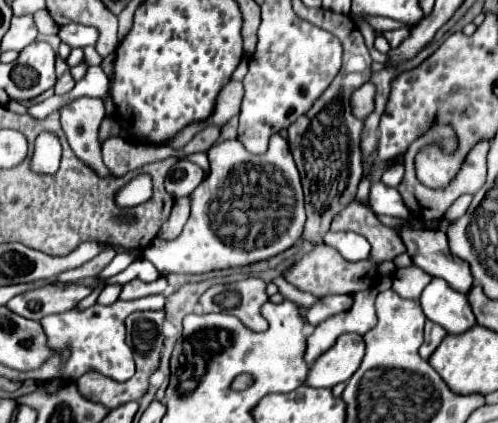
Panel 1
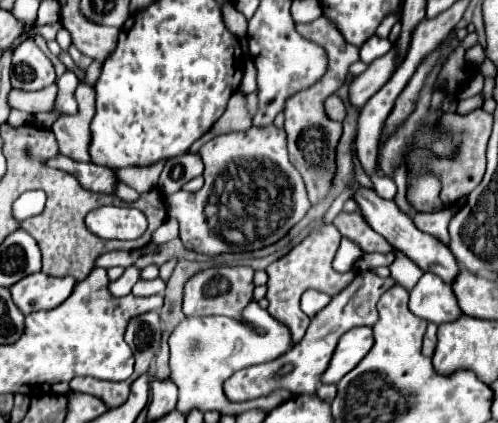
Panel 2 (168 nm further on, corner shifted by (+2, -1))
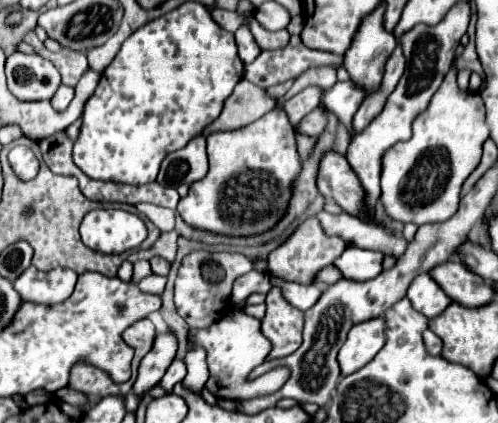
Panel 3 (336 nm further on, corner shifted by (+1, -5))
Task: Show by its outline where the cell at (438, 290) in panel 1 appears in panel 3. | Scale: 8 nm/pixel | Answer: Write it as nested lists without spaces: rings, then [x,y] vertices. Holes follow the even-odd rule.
[[[420,274],[418,278],[414,278],[408,288],[408,300],[412,302],[412,308],[426,318],[436,318],[452,302],[430,274]]]

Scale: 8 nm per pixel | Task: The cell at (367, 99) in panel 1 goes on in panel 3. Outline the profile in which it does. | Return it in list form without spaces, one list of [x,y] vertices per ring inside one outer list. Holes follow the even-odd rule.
[[[318,106],[316,110],[312,110],[304,120],[302,120],[302,132],[304,134],[310,134],[310,136],[318,136],[324,132],[328,124],[328,116],[326,116],[326,108]]]

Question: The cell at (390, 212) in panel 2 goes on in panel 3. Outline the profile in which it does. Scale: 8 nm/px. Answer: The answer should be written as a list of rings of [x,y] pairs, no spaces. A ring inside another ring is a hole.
[[[326,152],[320,164],[318,190],[324,198],[332,198],[336,204],[340,204],[350,216],[374,226],[382,226],[374,214],[368,214],[370,210],[366,206],[366,190],[342,154]]]

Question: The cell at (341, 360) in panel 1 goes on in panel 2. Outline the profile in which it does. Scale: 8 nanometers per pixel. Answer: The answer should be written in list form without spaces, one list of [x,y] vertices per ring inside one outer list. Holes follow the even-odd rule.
[[[357,326],[349,330],[345,336],[341,336],[335,354],[329,362],[329,368],[325,370],[321,382],[323,384],[337,384],[347,372],[351,372],[365,354],[373,348],[373,328]]]

